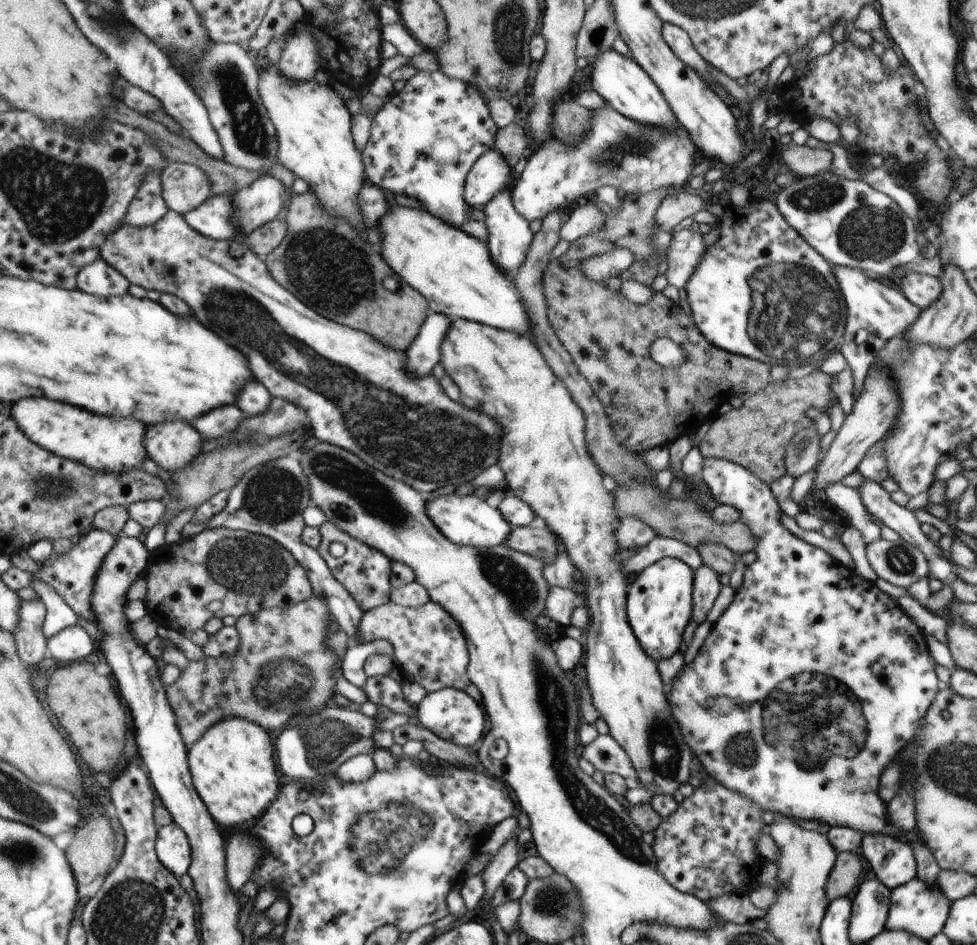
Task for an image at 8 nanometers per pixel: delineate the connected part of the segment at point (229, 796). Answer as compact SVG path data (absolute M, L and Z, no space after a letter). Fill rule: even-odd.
M231 716L211 727L202 739L189 748L190 768L195 788L223 828L239 828L267 810L279 794L279 770L271 736L259 724Z

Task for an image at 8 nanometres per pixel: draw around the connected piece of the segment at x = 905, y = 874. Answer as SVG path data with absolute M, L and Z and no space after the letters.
M864 834L860 842L863 858L875 878L888 889L909 882L915 874L910 845L883 834Z

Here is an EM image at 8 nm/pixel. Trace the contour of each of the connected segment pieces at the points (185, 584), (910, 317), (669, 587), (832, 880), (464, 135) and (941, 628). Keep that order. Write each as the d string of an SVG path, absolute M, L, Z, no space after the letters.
M206 528L200 536L181 539L173 544L163 544L154 552L153 561L145 572L148 583L145 597L148 615L165 628L191 635L202 629L210 618L232 616L241 618L262 610L301 604L314 595L307 569L282 544L265 535L241 529Z
M835 265L831 270L835 272L835 282L839 284L839 292L847 304L847 326L843 331L843 344L840 348L841 356L853 376L853 399L857 398L866 380L866 374L874 363L875 354L891 340L893 336L903 335L918 319L919 309L895 287L893 283L871 280L857 269Z
M663 557L630 578L627 588L627 620L643 652L653 660L679 651L683 629L691 612L691 568L681 560Z
M842 852L838 854L838 862L831 868L827 876L826 898L835 900L839 897L847 897L853 890L857 878L859 878L859 860L851 853Z
M441 71L415 73L399 91L384 99L380 109L371 116L369 140L362 150L366 181L417 200L422 209L439 220L460 228L469 220L467 202L463 200L466 175L477 160L494 148L497 126L490 117L486 100L475 87L451 79Z
M909 595L899 597L897 602L921 632L925 632L925 634L934 637L937 642L947 646L947 638L945 638L946 624L943 623L943 618L931 614Z

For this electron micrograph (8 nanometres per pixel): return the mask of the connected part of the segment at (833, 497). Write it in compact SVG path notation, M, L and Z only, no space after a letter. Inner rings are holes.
M840 483L829 484L823 488L826 500L834 511L838 512L846 526L858 529L865 545L877 542L879 526L869 520L867 511L863 508L857 489L843 486Z

